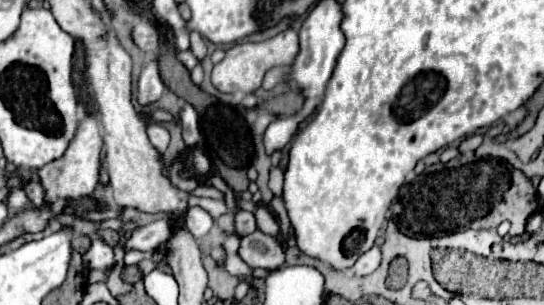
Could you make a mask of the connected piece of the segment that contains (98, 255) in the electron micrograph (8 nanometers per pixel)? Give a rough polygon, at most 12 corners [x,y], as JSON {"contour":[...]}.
{"contour":[[92,235],[90,249],[82,261],[90,269],[110,271],[112,247],[100,235]]}

